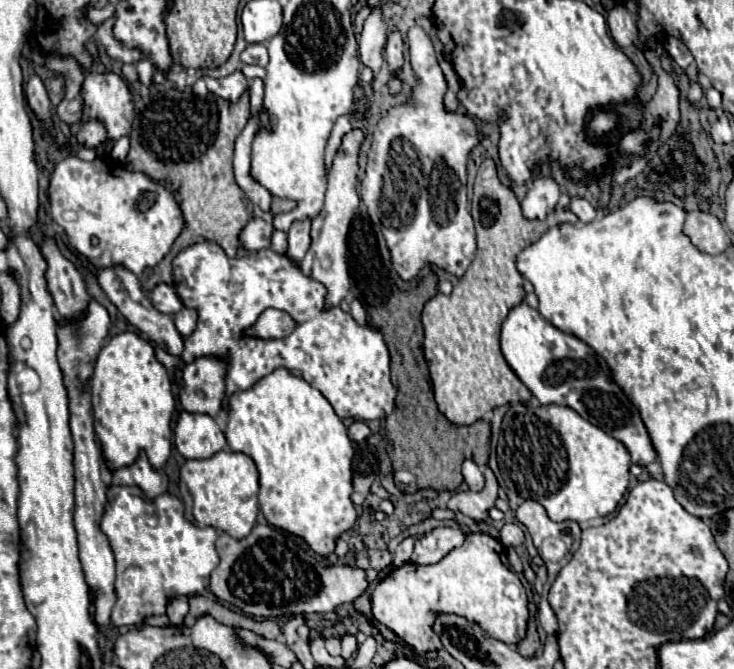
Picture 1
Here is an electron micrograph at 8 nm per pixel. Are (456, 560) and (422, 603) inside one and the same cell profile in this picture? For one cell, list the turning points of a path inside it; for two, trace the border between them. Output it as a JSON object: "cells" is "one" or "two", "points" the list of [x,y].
{"cells":"one","points":[[424,591]]}

